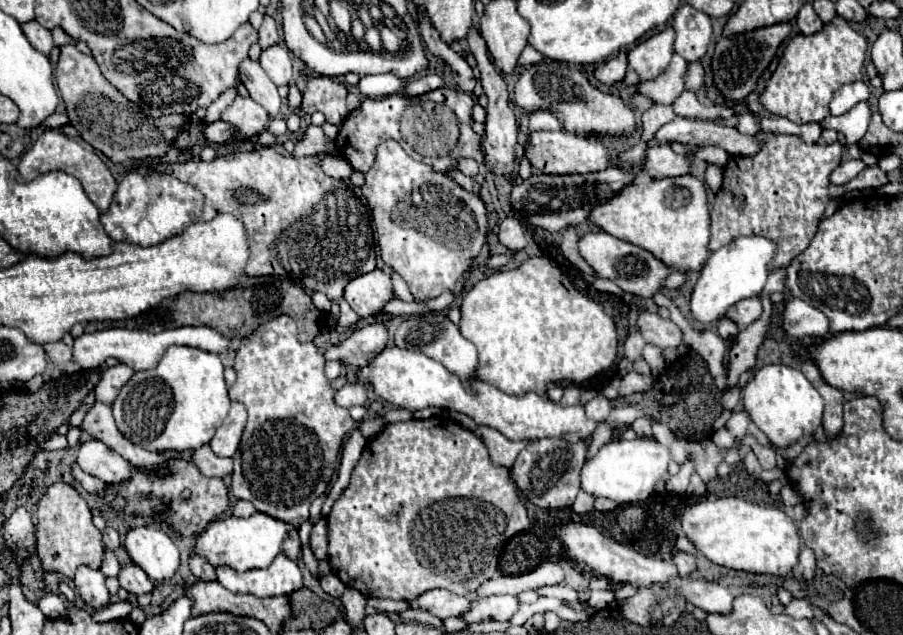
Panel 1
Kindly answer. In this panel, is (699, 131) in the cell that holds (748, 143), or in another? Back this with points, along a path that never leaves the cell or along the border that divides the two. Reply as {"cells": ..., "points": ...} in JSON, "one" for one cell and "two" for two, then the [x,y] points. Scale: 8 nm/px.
{"cells":"one","points":[[724,133]]}

